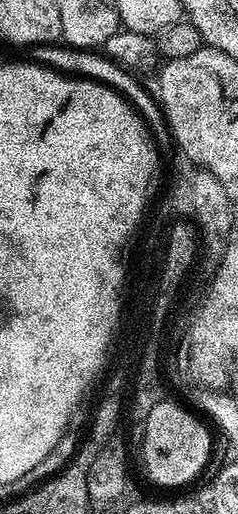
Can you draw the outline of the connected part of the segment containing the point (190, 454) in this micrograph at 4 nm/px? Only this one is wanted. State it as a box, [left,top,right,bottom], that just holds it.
[139,400,213,486]

